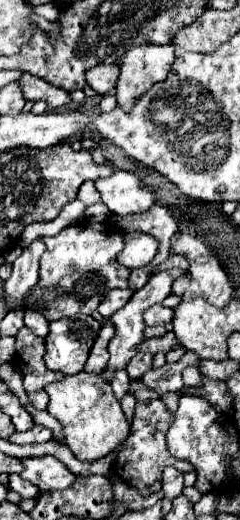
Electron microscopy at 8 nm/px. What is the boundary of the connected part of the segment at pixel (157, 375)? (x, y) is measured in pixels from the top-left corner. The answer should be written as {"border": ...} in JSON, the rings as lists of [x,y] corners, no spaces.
{"border":[[[186,351],[186,355],[178,361],[178,363],[166,363],[160,369],[150,369],[142,381],[152,387],[152,391],[156,391],[158,395],[164,395],[168,391],[180,391],[184,387],[182,383],[182,371],[188,365],[198,365],[200,359],[198,355],[194,355],[192,351]]]}

